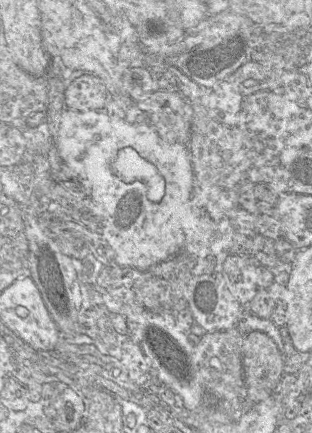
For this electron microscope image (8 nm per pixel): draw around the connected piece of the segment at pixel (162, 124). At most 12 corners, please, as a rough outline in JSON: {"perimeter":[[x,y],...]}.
{"perimeter":[[179,91],[136,102],[166,141],[188,146],[191,103]]}

